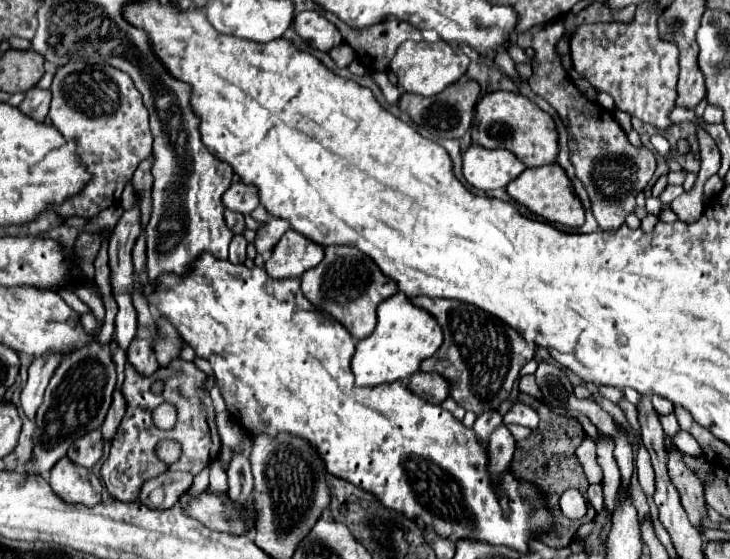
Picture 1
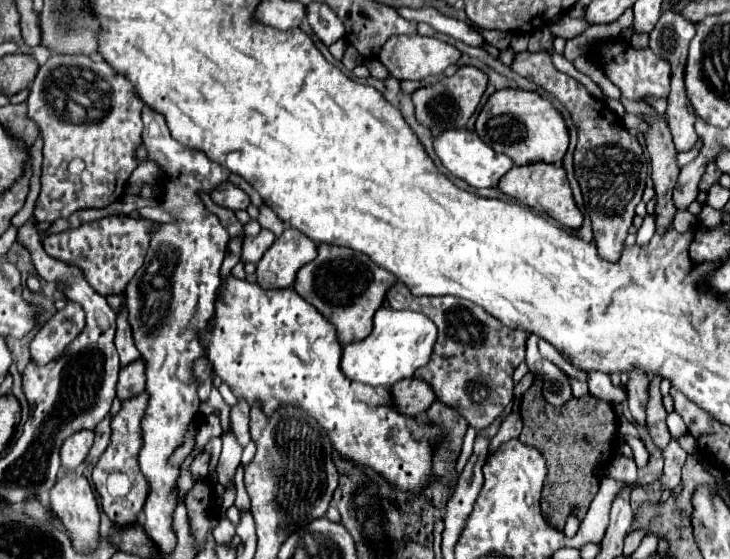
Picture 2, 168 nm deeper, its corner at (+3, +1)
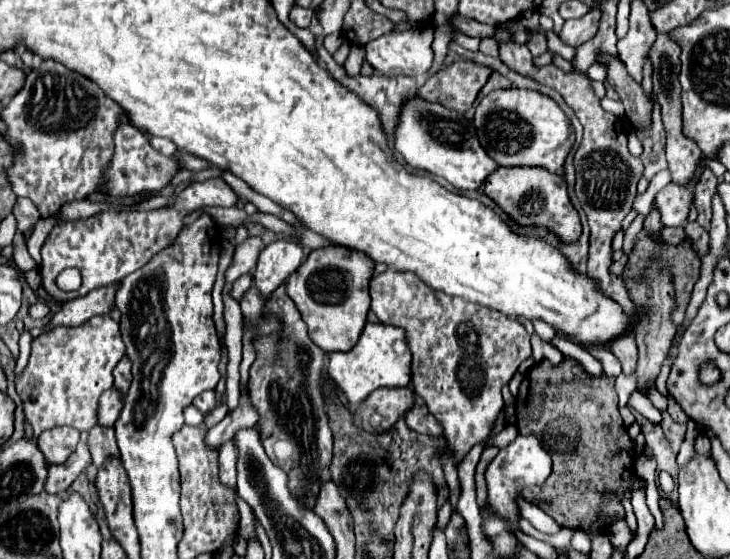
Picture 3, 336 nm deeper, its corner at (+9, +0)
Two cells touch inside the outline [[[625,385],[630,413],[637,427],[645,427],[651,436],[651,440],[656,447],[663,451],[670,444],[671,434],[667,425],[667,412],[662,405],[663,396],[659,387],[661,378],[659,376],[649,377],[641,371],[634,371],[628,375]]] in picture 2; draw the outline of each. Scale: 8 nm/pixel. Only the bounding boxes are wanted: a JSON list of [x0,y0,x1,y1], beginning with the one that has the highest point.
[[625,371,651,427],[645,375,671,451]]

